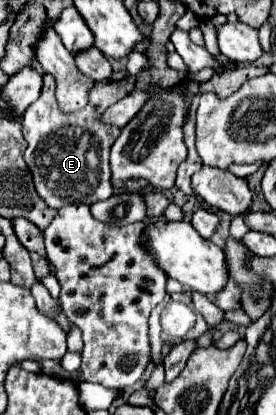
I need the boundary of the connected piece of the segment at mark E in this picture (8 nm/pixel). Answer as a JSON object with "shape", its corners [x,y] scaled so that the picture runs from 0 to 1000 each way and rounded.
{"shape":[[[424,171],[330,214],[330,239],[308,263],[228,272],[199,234],[199,190],[163,176],[149,234],[120,253],[105,253],[76,287],[76,301],[83,330],[105,345],[105,354],[91,359],[91,393],[120,422],[134,470],[178,499],[214,504],[221,494],[279,484],[337,494],[409,470],[409,441],[395,427],[395,359],[424,335],[431,311],[359,296],[359,277],[409,248],[460,234],[482,210],[489,186],[475,186],[460,171]]]}

